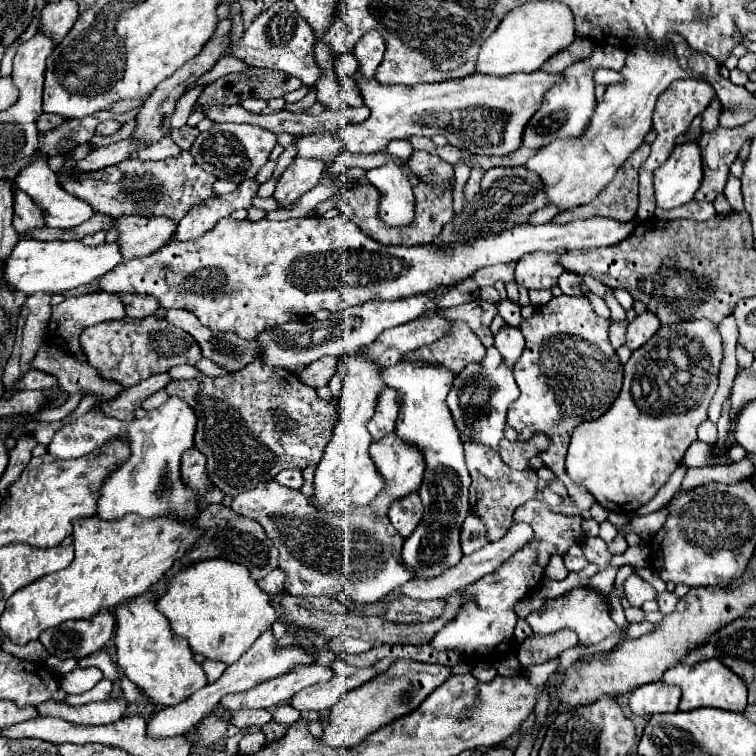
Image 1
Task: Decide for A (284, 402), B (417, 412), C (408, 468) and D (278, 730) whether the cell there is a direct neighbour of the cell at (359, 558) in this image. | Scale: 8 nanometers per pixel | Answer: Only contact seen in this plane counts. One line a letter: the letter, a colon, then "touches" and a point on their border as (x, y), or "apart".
A: touches (253, 487)
B: touches (403, 561)
C: touches (373, 513)
D: apart

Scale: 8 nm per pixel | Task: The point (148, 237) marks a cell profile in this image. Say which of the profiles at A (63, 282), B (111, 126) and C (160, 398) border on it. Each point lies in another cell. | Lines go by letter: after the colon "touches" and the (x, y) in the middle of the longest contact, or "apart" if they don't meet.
A: touches (118, 250)
B: apart
C: apart

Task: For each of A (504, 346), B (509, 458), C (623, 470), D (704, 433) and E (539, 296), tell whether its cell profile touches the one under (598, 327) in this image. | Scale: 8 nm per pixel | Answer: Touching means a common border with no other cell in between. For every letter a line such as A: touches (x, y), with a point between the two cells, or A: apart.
A: touches (524, 346)
B: touches (542, 433)
C: touches (578, 426)
D: apart
E: touches (545, 303)

